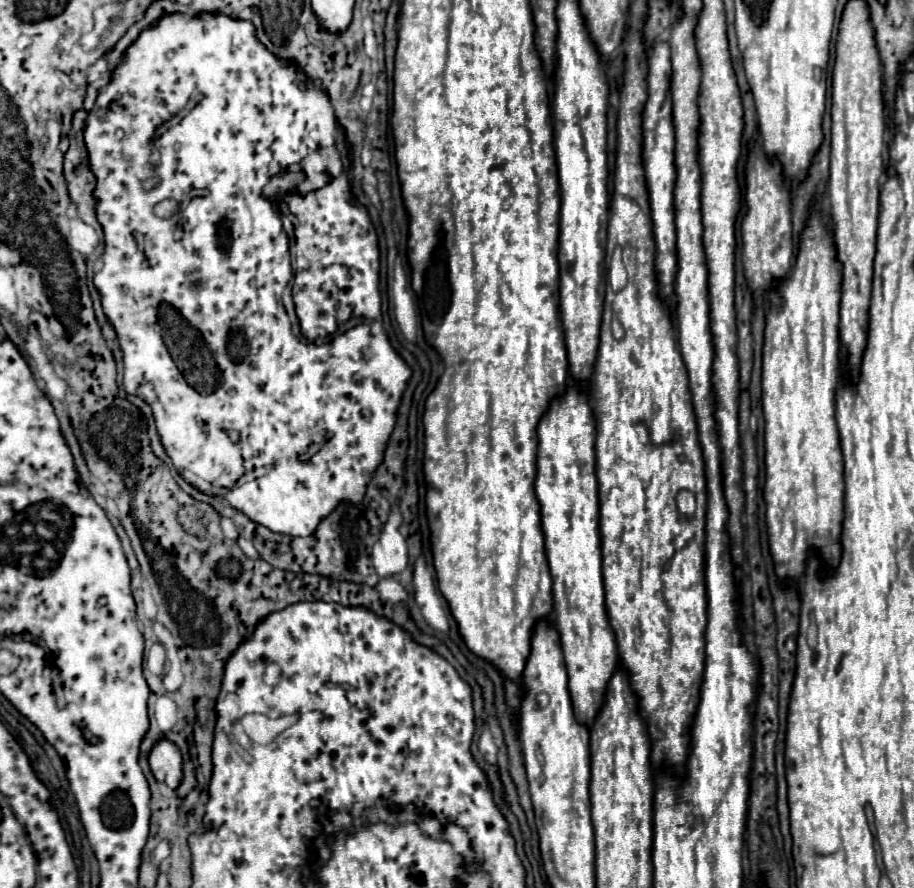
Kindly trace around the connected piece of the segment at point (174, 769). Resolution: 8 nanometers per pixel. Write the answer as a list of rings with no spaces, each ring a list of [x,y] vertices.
[[[165,738],[159,740],[149,754],[149,766],[157,782],[167,784],[171,790],[175,790],[183,780],[183,760],[179,756],[179,748]]]

